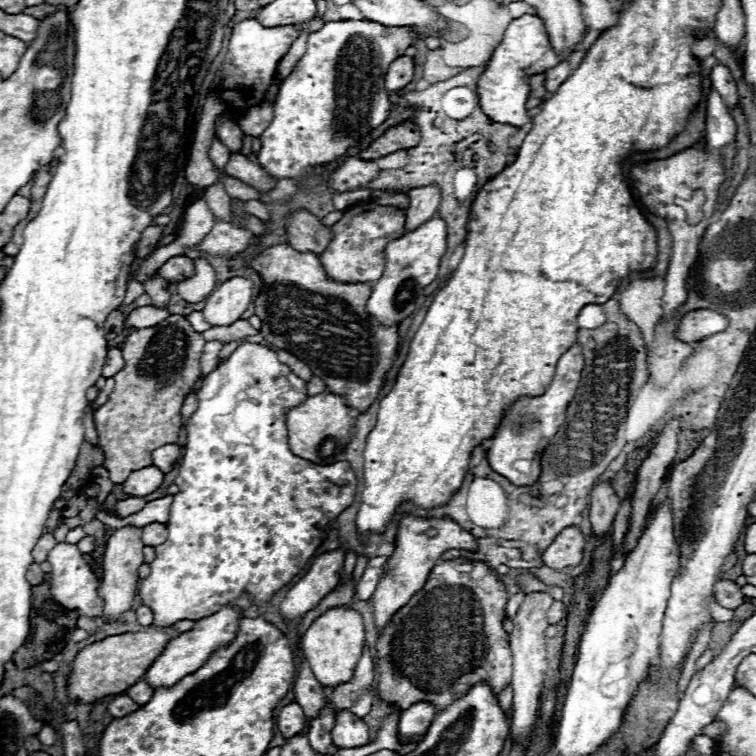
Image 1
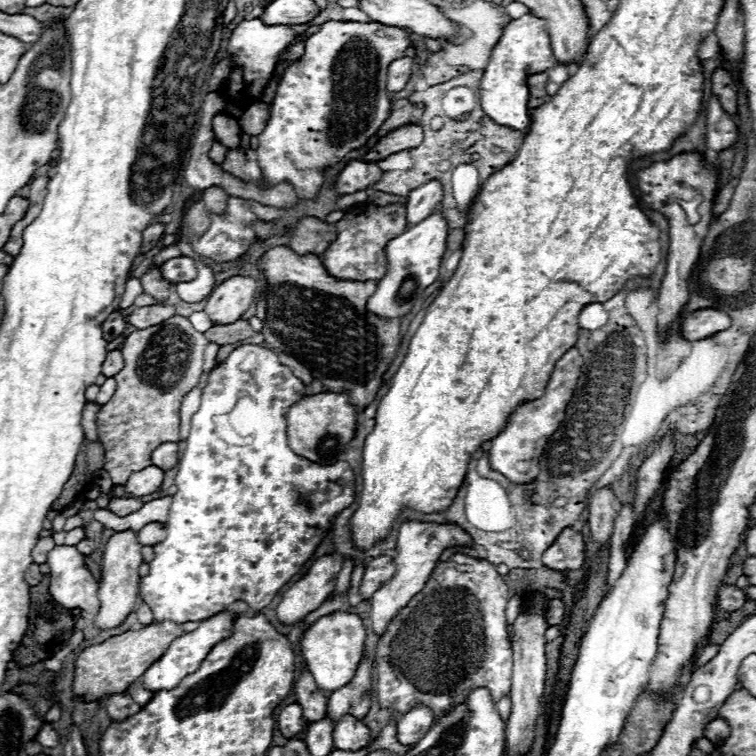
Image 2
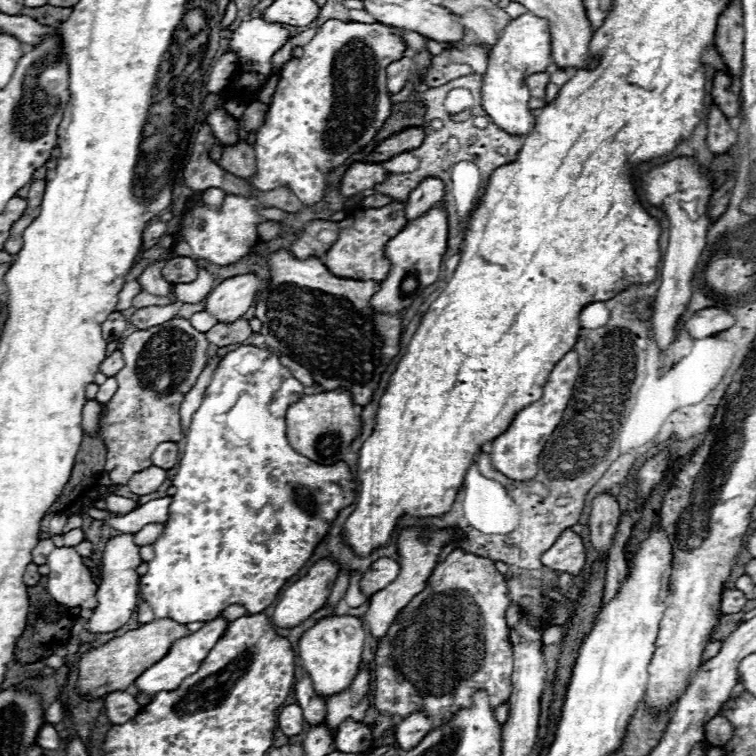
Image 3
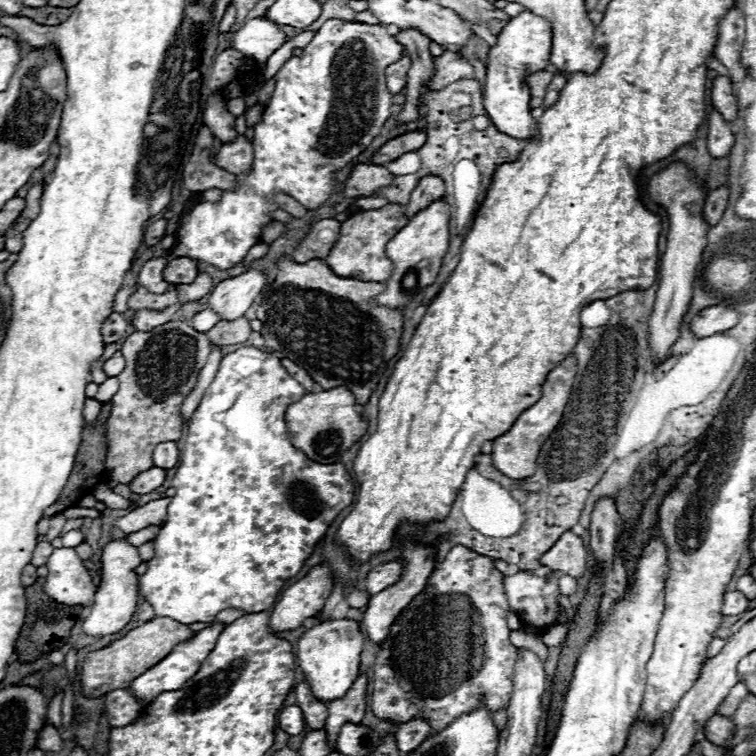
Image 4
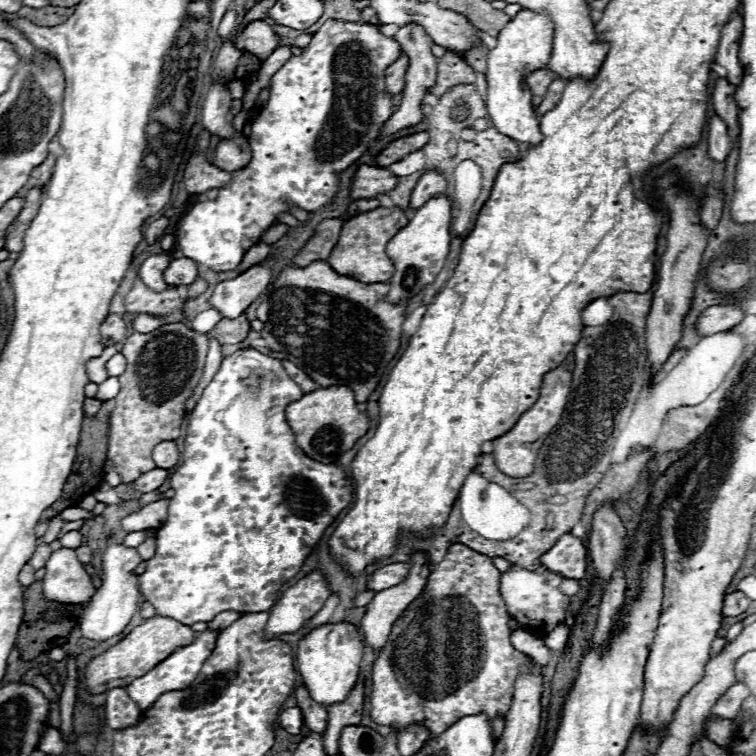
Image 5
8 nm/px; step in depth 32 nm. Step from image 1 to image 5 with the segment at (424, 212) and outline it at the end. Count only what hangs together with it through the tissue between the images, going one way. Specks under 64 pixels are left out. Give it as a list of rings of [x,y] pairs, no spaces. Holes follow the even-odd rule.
[[[426,172],[416,188],[412,190],[412,196],[410,196],[410,206],[408,206],[408,212],[416,212],[420,206],[424,206],[430,198],[436,198],[440,194],[446,192],[446,180],[444,176],[440,176],[438,172]]]

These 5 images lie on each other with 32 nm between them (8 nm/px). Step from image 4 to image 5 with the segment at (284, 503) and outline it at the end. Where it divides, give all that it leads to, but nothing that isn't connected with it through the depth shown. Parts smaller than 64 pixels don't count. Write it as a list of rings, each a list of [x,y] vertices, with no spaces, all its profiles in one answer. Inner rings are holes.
[[[242,348],[222,360],[220,370],[212,378],[212,382],[206,386],[200,402],[196,404],[196,408],[190,414],[190,420],[186,424],[184,448],[180,452],[180,462],[176,466],[174,476],[170,478],[170,484],[176,490],[176,494],[170,498],[166,522],[156,532],[156,554],[154,554],[154,558],[150,558],[146,562],[148,564],[146,572],[138,576],[140,594],[156,608],[158,616],[170,616],[174,620],[180,620],[186,626],[192,626],[194,622],[210,622],[210,620],[214,620],[216,614],[220,614],[224,610],[238,610],[238,612],[266,612],[266,610],[270,610],[278,600],[278,592],[280,592],[282,584],[296,576],[296,572],[302,568],[302,564],[308,558],[308,554],[312,552],[312,548],[322,538],[324,530],[352,502],[354,486],[352,486],[352,480],[346,476],[344,468],[338,464],[316,462],[316,460],[308,458],[294,444],[294,436],[286,422],[284,410],[290,402],[296,402],[298,398],[302,398],[302,394],[304,394],[302,388],[286,374],[286,370],[278,358],[262,354],[254,348]]]

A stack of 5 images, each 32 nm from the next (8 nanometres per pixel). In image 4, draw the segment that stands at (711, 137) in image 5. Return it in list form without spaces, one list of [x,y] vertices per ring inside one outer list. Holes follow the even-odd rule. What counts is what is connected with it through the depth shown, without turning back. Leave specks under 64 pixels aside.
[[[712,108],[710,116],[708,116],[708,152],[714,158],[722,158],[728,156],[730,148],[736,142],[734,132],[730,130],[730,124],[722,118],[722,114],[718,114],[718,110]]]

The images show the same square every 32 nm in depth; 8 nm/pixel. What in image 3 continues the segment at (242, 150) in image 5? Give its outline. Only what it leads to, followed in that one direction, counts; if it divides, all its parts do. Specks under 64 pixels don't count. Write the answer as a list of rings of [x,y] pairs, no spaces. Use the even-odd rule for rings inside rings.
[[[242,140],[236,146],[226,146],[222,160],[218,162],[226,172],[240,176],[240,178],[250,178],[256,176],[256,156],[254,148],[250,144],[244,144]]]

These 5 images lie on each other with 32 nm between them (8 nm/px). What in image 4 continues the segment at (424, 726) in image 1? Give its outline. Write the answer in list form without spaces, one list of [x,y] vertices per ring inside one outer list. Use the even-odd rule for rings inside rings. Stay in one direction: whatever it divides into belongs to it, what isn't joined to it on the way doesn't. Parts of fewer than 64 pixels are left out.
[[[412,718],[410,722],[398,724],[396,726],[398,750],[408,754],[408,752],[416,750],[430,734],[432,734],[432,728],[430,728],[430,724],[424,718]]]

